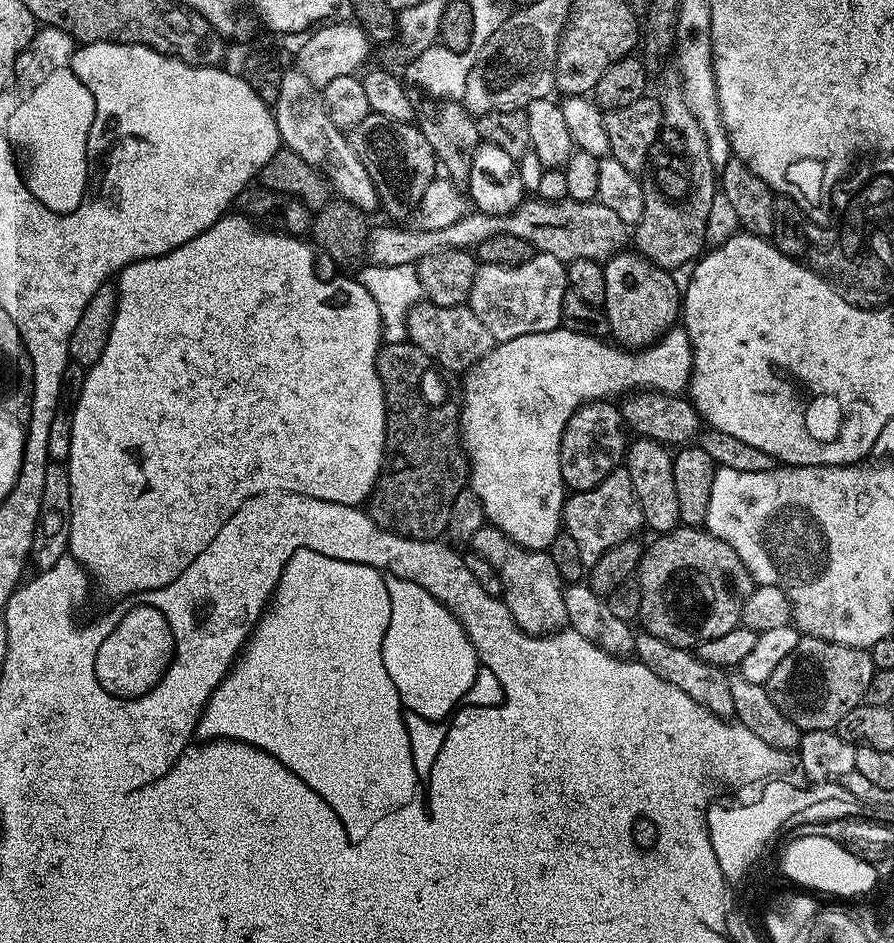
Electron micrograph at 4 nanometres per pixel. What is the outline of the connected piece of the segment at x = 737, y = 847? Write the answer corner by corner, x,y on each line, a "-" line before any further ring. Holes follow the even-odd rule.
777,778
769,780
759,789
760,797
749,804
736,804
727,808
724,804
709,803
708,833
710,842
714,846
714,858
718,858
718,866
722,866
722,877
725,880
738,880
740,884
746,882
756,886
758,878
766,872
766,864
784,856
788,850
772,850
778,844
778,838
790,836
796,828
790,824
840,816
854,812
854,818
864,810
873,808
871,803
854,798
850,790
843,788
838,782
812,782
809,788
799,788
796,784
788,784
787,779
-
764,788
764,789
763,789

